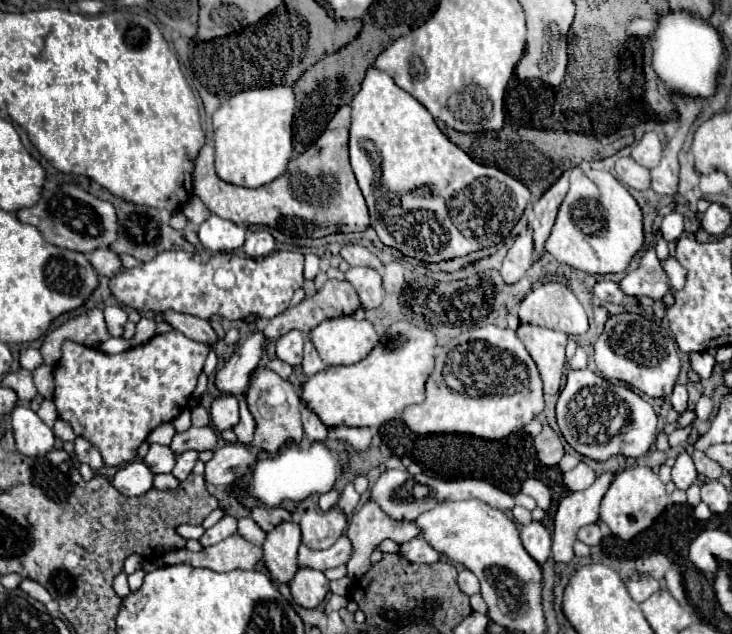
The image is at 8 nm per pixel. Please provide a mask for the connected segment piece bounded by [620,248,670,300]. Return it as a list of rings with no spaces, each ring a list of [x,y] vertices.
[[[650,248],[638,266],[638,270],[628,272],[620,282],[620,288],[632,296],[648,296],[652,300],[660,300],[670,290],[670,280],[656,258],[654,248]]]

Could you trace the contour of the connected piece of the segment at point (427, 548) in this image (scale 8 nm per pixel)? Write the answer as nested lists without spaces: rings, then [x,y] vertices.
[[[420,536],[402,544],[400,546],[400,556],[404,556],[412,564],[432,564],[432,562],[440,560],[440,554]]]

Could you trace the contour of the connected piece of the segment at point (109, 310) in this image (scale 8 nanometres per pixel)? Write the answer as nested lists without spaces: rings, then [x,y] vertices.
[[[106,306],[104,308],[104,320],[106,320],[110,336],[122,336],[122,328],[128,320],[128,314],[120,306]]]

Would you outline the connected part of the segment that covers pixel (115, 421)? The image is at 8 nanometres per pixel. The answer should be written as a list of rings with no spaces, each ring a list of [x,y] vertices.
[[[178,330],[158,334],[146,344],[114,356],[66,340],[54,368],[58,416],[70,422],[76,436],[86,438],[102,454],[106,466],[126,464],[156,426],[172,422],[186,408],[206,356],[206,344],[194,342]]]

